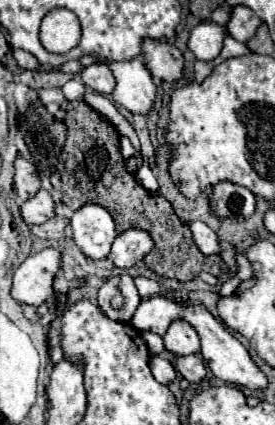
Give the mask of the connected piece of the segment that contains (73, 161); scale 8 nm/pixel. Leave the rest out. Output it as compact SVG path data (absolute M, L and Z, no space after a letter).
M83 99L67 103L65 111L67 115L63 123L67 127L67 141L63 147L65 163L59 185L65 205L69 209L79 209L85 203L97 203L105 207L117 225L117 233L131 229L131 225L147 229L155 241L155 249L145 257L145 263L157 275L165 275L177 281L191 281L201 271L207 271L217 277L225 269L221 257L205 257L195 245L191 229L175 215L171 203L163 195L153 195L143 189L141 183L137 183L137 179L127 171L119 149L119 131Z

